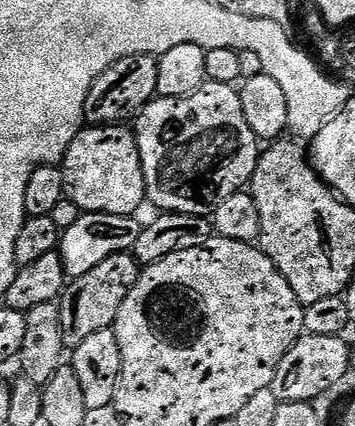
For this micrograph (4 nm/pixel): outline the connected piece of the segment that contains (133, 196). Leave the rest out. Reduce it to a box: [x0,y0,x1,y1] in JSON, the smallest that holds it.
[60,125,146,215]

